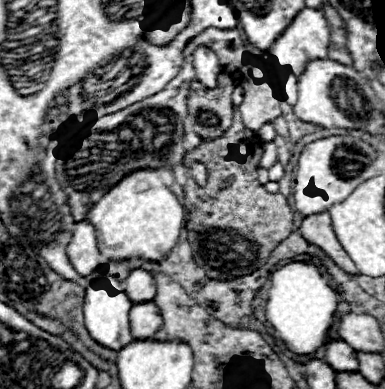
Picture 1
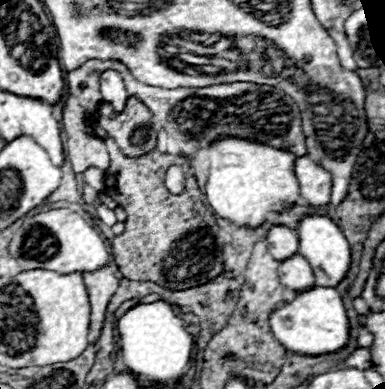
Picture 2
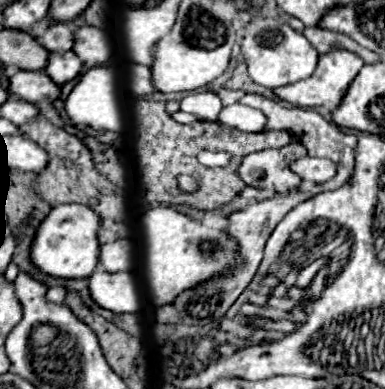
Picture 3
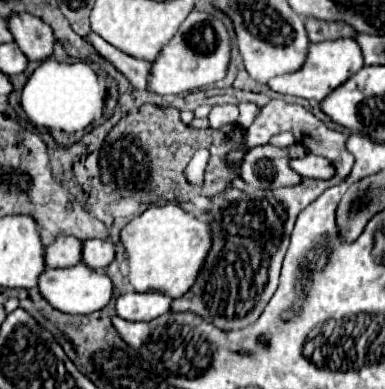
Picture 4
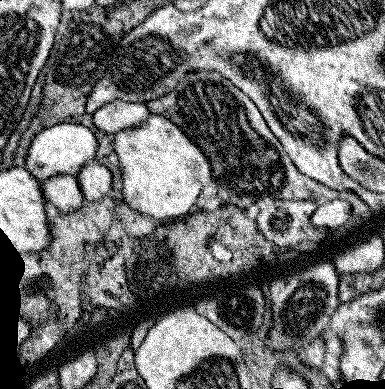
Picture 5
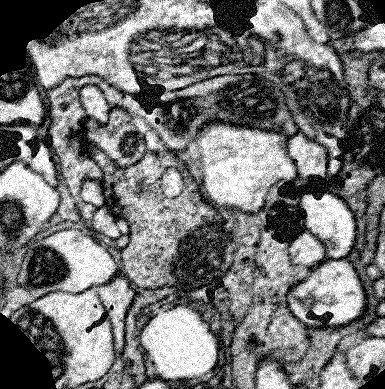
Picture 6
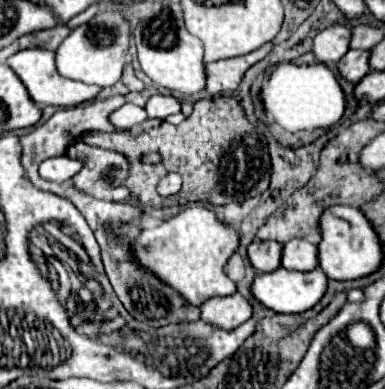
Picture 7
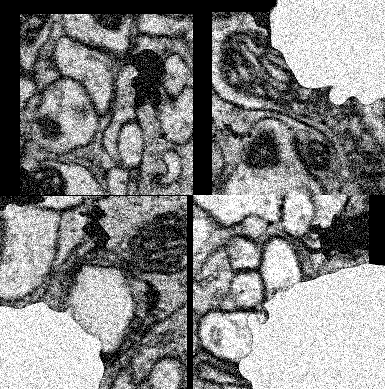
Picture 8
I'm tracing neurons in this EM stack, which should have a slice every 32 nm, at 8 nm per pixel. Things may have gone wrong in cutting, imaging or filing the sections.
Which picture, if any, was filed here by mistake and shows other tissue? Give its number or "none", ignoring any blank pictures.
none

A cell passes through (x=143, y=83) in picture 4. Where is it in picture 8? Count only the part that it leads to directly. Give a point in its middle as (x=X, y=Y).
(x=75, y=223)

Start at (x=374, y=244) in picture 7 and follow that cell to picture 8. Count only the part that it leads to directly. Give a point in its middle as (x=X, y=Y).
(x=242, y=337)

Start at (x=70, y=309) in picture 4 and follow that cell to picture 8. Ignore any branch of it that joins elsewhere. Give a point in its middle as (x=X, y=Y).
(x=281, y=267)

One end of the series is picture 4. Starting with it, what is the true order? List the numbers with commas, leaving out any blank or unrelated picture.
4, 5, 1, 2, 6, 7, 3, 8

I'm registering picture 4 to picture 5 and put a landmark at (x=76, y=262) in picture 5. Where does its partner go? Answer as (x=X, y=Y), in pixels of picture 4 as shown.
(x=59, y=193)

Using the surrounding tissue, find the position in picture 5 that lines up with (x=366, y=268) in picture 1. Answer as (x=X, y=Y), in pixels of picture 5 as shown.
(x=143, y=353)

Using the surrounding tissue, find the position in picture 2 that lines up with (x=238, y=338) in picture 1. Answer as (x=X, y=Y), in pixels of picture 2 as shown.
(x=227, y=342)

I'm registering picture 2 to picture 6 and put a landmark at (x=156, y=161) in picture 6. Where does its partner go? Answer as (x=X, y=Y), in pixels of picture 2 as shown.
(x=163, y=155)

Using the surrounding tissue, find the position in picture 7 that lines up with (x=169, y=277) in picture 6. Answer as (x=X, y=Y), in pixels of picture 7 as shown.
(x=245, y=127)

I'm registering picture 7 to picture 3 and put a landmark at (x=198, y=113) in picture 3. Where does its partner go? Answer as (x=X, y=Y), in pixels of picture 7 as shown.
(x=163, y=113)

